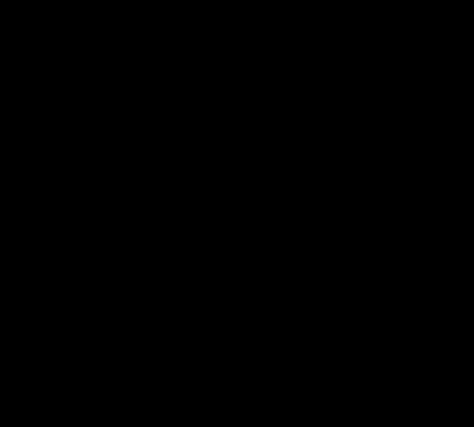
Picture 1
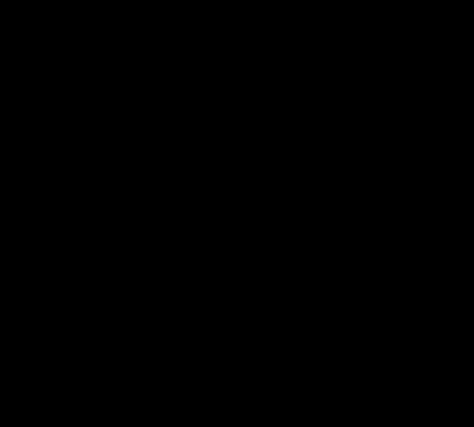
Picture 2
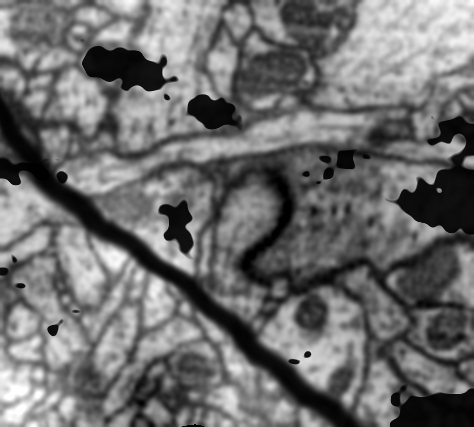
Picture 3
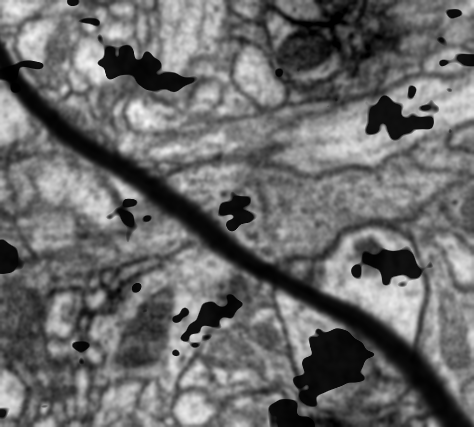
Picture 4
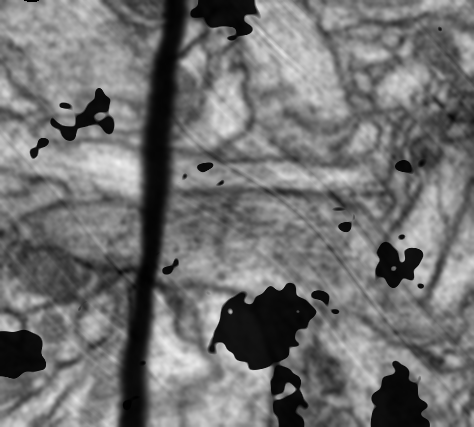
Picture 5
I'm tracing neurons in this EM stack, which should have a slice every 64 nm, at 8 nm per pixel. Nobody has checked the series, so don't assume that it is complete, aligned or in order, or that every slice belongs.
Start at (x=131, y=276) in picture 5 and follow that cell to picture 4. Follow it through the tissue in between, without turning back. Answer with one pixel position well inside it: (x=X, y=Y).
(x=465, y=264)

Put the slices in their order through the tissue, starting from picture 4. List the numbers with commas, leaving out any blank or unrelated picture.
4, 5, 3

